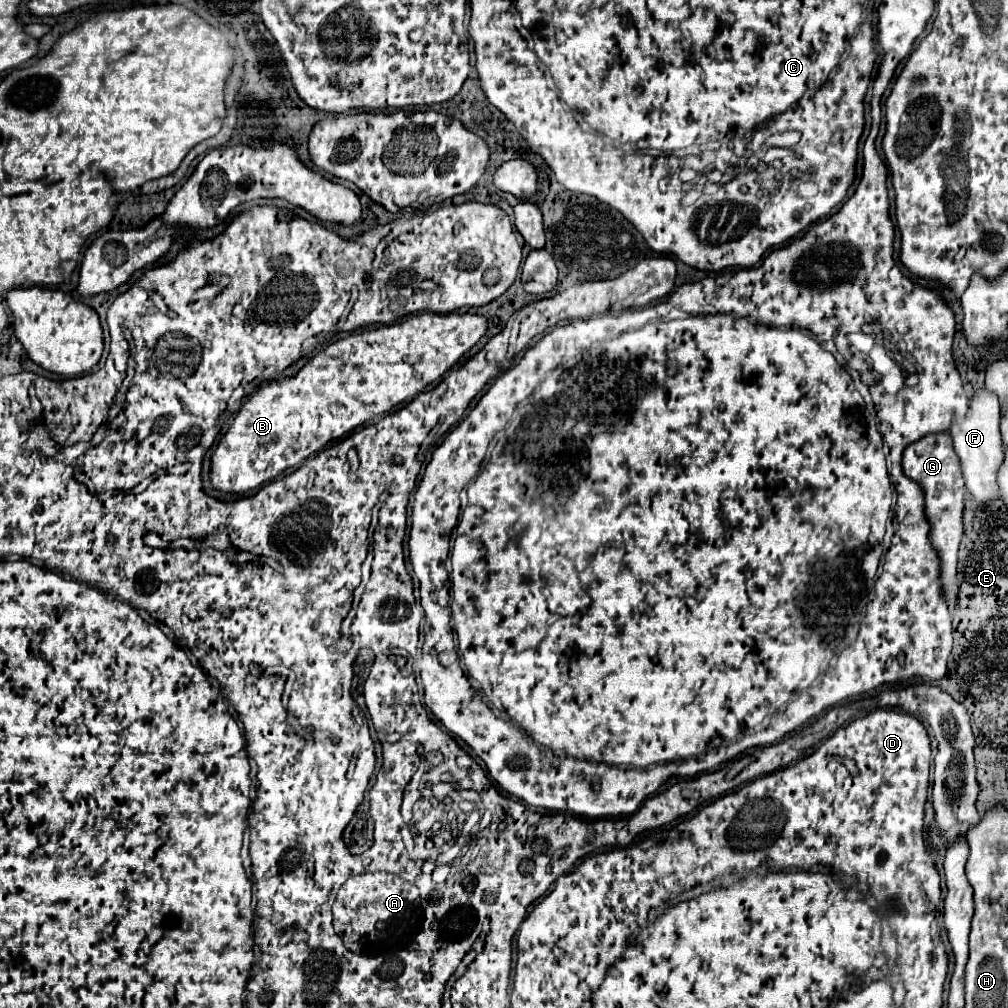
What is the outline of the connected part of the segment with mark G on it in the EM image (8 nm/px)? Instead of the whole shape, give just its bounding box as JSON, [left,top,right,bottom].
[902,435,964,609]

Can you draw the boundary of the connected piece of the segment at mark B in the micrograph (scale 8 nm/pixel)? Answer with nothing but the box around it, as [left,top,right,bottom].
[212,313,488,493]

